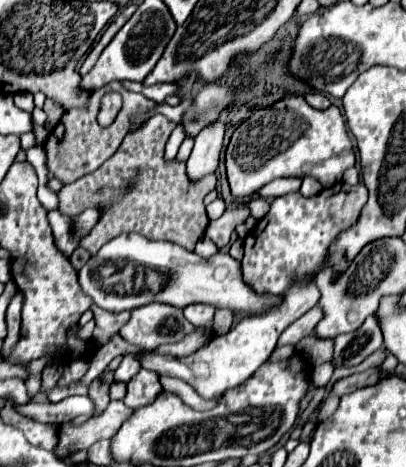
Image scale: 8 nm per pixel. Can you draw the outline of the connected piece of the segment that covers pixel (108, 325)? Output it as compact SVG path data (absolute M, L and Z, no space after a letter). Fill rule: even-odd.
M92 306L92 312L94 312L94 322L96 322L96 328L94 328L94 340L98 344L104 344L104 340L108 340L110 336L118 334L118 330L128 322L130 314L128 312L108 312L108 310L102 310L98 306Z

